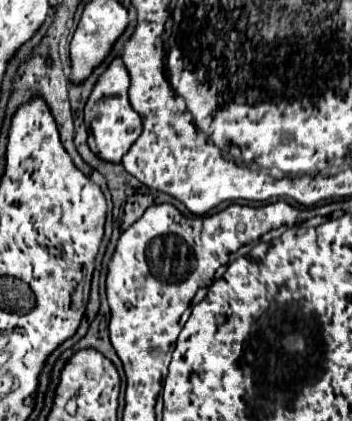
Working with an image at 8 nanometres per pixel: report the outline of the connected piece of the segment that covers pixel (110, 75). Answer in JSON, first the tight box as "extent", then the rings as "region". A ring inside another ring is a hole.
{"extent":[85,58,141,162],"region":[[[113,58],[105,72],[97,78],[93,92],[85,104],[85,126],[89,132],[87,144],[93,154],[107,162],[121,162],[123,154],[141,134],[141,118],[127,100],[127,88],[129,88],[127,68],[121,58]]]}

